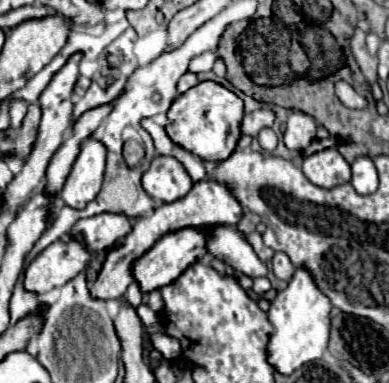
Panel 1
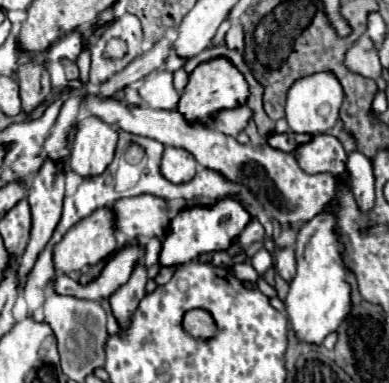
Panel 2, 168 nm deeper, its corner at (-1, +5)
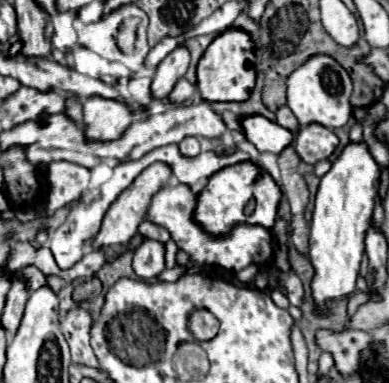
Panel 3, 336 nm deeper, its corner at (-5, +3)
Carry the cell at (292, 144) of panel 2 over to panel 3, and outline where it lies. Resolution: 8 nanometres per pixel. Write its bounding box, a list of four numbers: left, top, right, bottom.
[239,114,293,154]

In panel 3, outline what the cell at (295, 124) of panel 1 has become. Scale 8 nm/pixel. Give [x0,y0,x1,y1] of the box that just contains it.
[287,54,353,128]

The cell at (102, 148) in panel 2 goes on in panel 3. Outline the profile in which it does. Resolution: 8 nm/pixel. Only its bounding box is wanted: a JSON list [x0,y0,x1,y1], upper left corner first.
[83,96,135,140]

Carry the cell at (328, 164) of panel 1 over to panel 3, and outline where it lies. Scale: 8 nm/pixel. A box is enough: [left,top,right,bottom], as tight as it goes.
[295,124,339,164]

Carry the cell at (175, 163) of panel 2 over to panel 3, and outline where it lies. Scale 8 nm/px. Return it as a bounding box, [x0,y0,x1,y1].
[179,136,201,156]

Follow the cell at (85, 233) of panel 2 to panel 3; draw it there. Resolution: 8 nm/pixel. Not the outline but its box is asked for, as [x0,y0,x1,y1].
[95,164,171,248]

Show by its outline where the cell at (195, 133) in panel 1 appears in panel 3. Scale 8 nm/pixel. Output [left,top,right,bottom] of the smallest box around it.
[197,28,255,102]

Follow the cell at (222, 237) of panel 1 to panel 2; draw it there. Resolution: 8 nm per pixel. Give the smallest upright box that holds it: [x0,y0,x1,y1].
[251,250,271,276]

